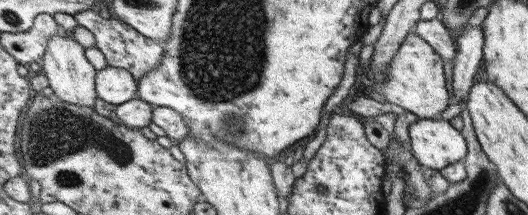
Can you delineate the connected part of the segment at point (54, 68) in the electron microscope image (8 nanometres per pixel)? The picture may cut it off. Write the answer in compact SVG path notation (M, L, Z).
M54 34L50 40L47 54L41 65L49 78L50 86L63 102L70 102L79 106L90 106L95 108L100 94L97 88L97 67L89 60L88 48L73 39L72 34L67 37Z

